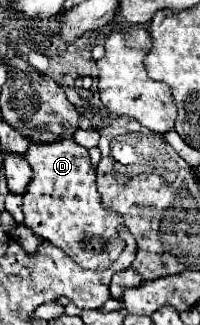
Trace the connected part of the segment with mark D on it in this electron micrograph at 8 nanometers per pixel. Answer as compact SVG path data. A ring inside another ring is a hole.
M65 137L53 143L31 141L25 159L33 169L33 177L23 193L23 213L25 213L23 223L31 227L33 233L39 235L41 239L63 249L83 269L91 271L109 269L125 247L125 243L117 235L119 227L125 223L117 211L103 207L101 195L97 191L95 167L91 165L87 149L77 145L73 137ZM83 235L103 235L111 241L111 245L109 249L105 249L103 255L85 253L79 245Z

